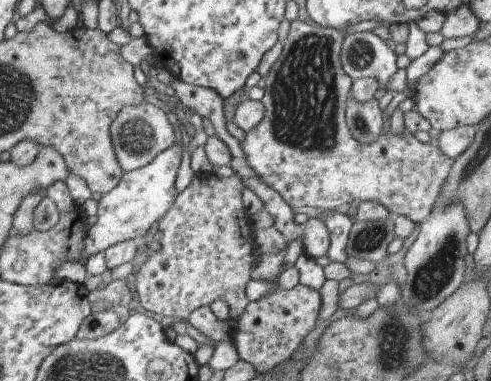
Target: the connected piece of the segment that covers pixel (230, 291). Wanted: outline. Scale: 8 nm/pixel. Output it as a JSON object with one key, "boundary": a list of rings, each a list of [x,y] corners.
{"boundary":[[[233,173],[227,178],[215,178],[214,175],[194,174],[190,183],[180,192],[170,209],[158,222],[160,238],[159,249],[148,250],[150,256],[145,258],[135,273],[134,291],[138,296],[140,307],[150,313],[166,317],[176,317],[180,320],[191,319],[195,309],[208,307],[216,300],[223,301],[228,307],[228,318],[236,321],[240,319],[247,304],[244,287],[251,279],[250,272],[254,266],[257,252],[252,247],[252,234],[246,229],[246,207],[240,205],[239,192],[246,185]]]}

